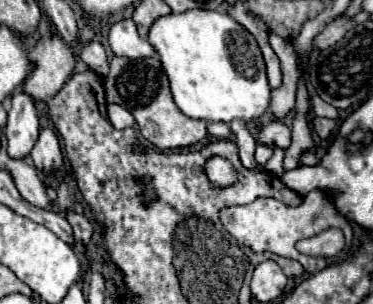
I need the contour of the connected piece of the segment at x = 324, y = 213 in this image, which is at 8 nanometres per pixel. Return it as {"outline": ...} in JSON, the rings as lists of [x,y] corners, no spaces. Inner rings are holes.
{"outline":[[[312,190],[310,194],[304,196],[304,202],[296,208],[292,206],[286,206],[282,204],[280,200],[274,200],[274,198],[258,198],[246,206],[230,206],[230,208],[222,208],[220,210],[220,220],[224,224],[224,228],[228,230],[228,234],[232,234],[240,244],[252,248],[254,252],[272,252],[272,254],[278,254],[278,256],[284,256],[284,258],[292,258],[292,260],[298,260],[304,270],[308,274],[314,274],[330,264],[336,264],[342,256],[348,256],[350,254],[350,248],[352,248],[352,226],[348,222],[348,218],[344,218],[336,206],[334,206],[334,198],[332,194],[324,192],[324,190]],[[330,226],[336,226],[344,232],[344,238],[346,238],[346,248],[334,256],[334,258],[312,258],[312,256],[304,256],[300,254],[294,244],[302,238],[312,238],[312,236],[318,236],[320,232],[324,232],[326,228]]]}

